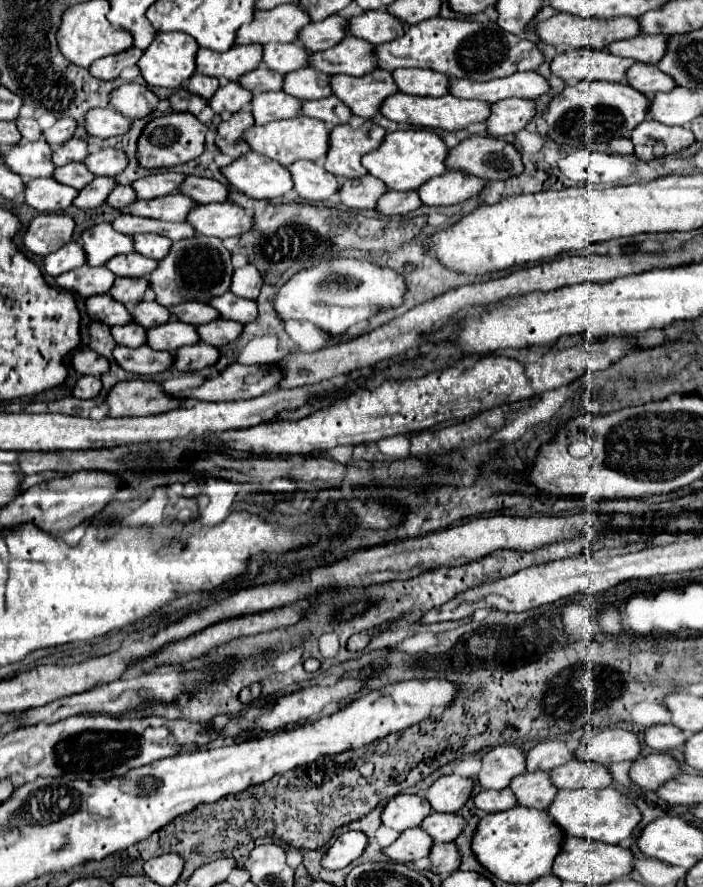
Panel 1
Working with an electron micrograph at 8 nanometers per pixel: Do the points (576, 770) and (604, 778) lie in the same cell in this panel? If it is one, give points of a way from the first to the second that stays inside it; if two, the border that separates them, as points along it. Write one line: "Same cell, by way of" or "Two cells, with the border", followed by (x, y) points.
Same cell, by way of (585, 770), (589, 781)

